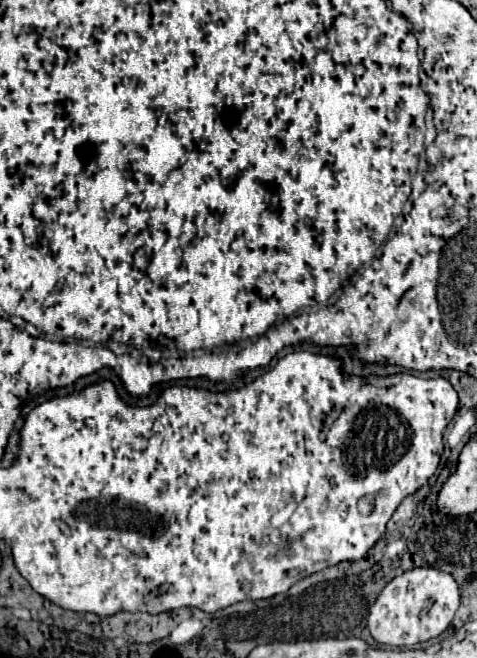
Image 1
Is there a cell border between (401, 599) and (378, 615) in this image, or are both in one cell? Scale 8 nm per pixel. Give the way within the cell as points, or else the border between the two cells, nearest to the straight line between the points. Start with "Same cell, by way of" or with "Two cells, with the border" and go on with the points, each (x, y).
Same cell, by way of (378, 604)

